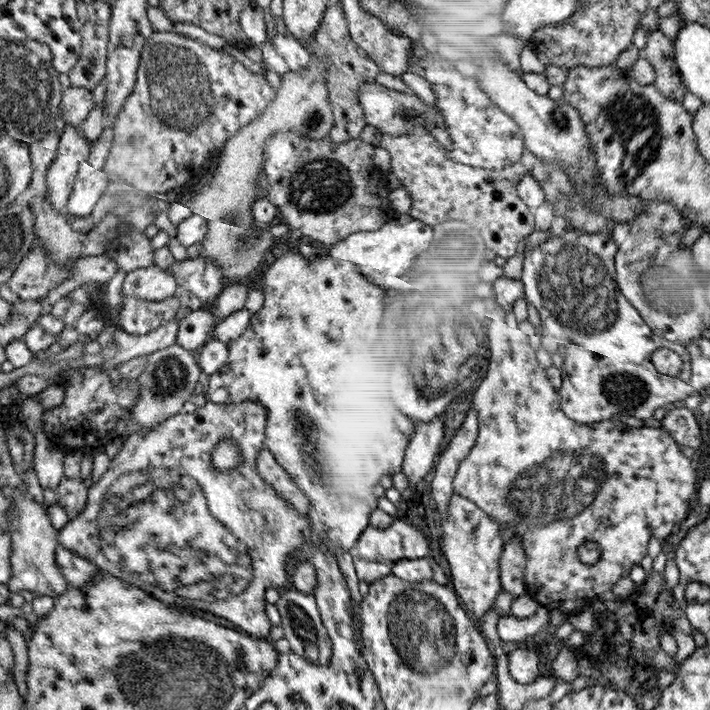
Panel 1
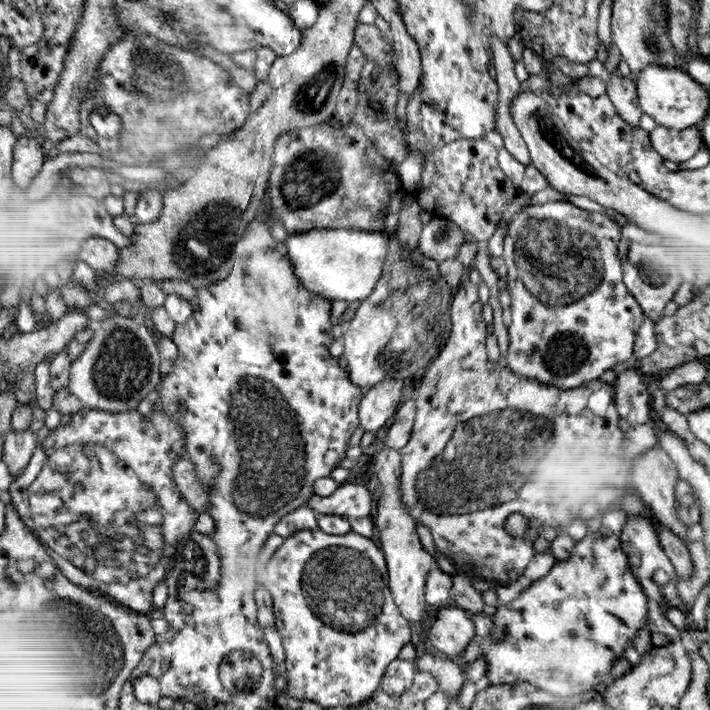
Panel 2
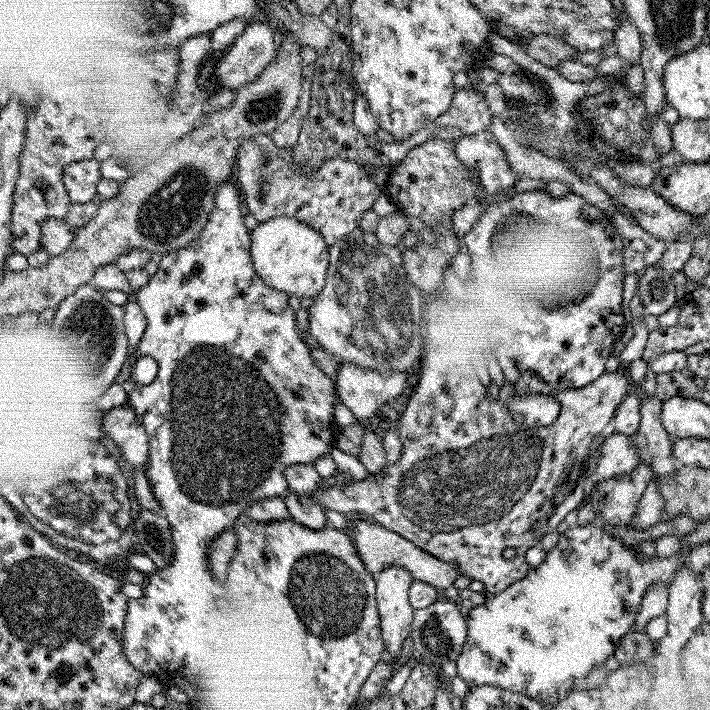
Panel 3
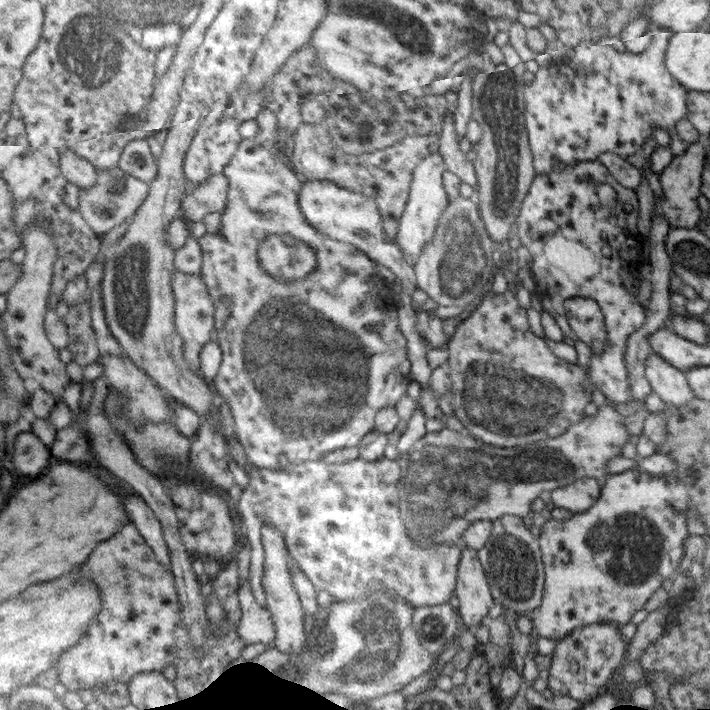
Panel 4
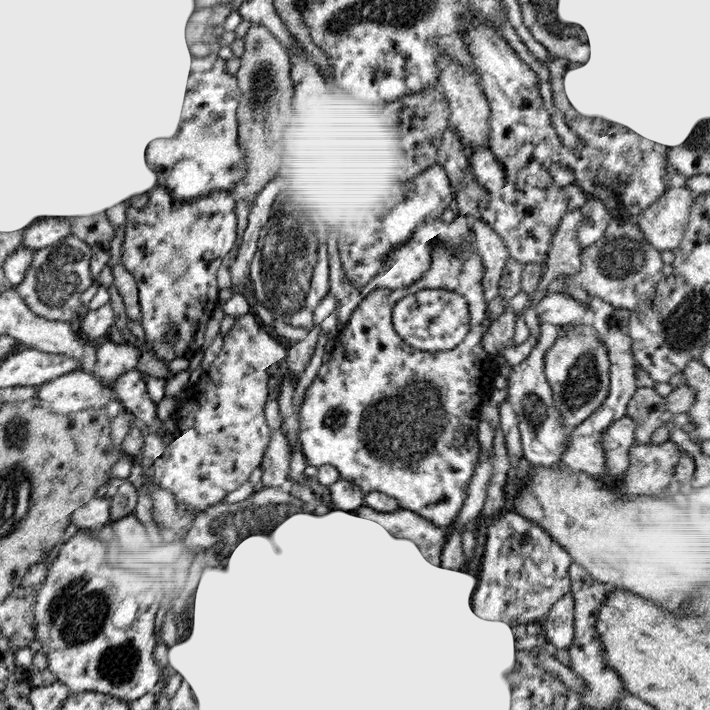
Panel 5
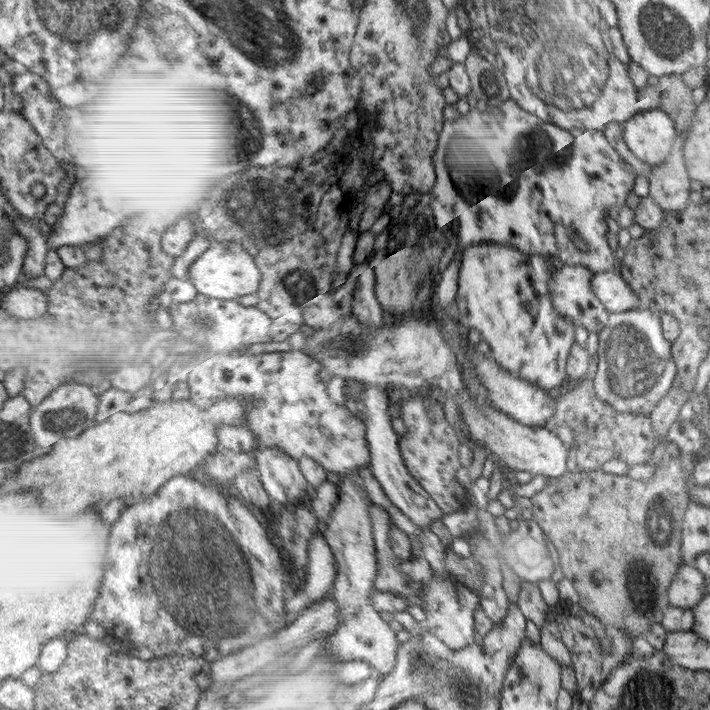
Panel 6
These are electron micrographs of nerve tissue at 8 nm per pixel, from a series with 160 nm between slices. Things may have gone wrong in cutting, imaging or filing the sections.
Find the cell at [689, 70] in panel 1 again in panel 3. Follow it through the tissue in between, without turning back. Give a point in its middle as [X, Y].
[697, 83]

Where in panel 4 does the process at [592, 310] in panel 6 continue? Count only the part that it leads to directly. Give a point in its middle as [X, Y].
[680, 182]

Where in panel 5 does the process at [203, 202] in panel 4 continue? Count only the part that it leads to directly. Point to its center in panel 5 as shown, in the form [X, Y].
[492, 251]

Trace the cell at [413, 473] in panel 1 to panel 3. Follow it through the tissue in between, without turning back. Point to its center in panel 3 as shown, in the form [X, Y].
[359, 387]

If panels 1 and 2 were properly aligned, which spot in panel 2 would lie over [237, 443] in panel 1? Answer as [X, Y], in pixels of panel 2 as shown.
[182, 446]

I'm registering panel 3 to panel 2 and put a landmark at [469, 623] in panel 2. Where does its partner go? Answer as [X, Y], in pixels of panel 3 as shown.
[454, 620]

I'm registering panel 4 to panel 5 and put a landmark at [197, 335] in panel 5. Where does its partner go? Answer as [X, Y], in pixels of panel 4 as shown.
[556, 317]

